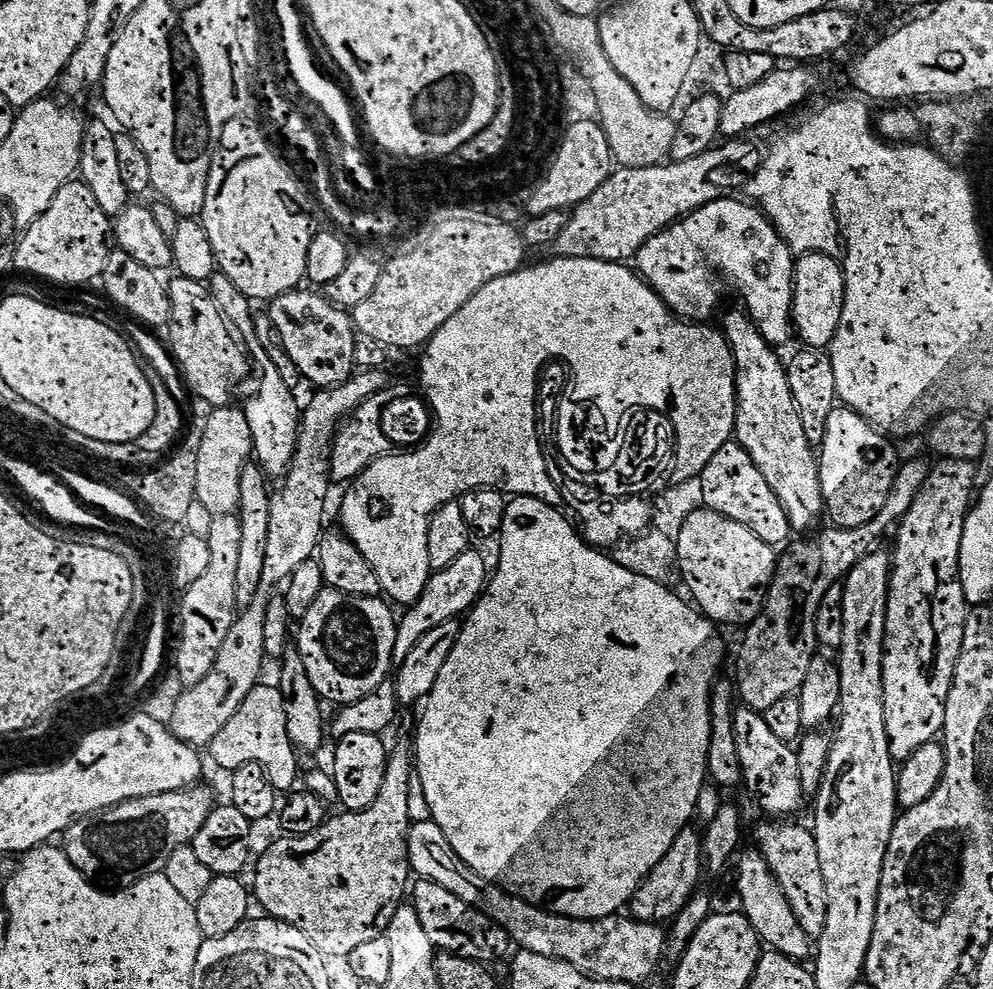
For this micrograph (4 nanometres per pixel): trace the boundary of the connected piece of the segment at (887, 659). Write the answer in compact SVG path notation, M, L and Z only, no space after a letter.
M941 459L932 464L924 487L916 494L913 505L899 517L896 549L890 552L888 605L884 611L884 661L880 678L880 699L884 713L884 734L891 747L907 758L922 744L929 743L941 731L941 712L946 702L948 680L956 668L962 646L964 618L970 608L960 588L960 542L964 518L974 500L972 479L976 472L966 460Z

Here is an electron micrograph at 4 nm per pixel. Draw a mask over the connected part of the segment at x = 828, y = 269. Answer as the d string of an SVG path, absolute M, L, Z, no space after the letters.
M816 250L795 261L794 283L792 286L792 323L798 336L805 340L812 350L829 347L840 321L840 311L844 301L844 269L841 261L836 260L824 250Z

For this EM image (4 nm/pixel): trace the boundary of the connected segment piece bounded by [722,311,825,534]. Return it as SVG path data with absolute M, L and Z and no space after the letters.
M743 311L728 312L724 316L722 331L732 351L732 361L736 364L736 423L735 443L741 444L750 454L754 466L762 470L762 478L770 482L770 490L782 502L786 510L788 525L793 533L804 534L808 527L825 511L822 490L820 489L820 465L814 446L808 441L806 430L802 430L802 418L798 418L798 406L794 406L794 394L790 394L790 382L786 378L784 360L779 351L762 338L762 334L753 324L752 319Z

